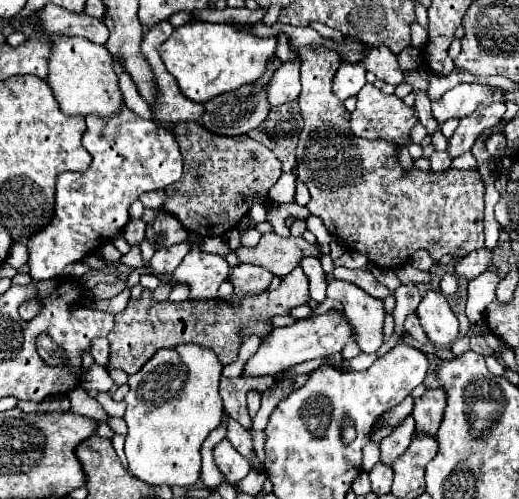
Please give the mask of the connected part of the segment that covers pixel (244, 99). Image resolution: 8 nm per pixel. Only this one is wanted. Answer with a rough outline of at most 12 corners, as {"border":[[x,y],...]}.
{"border":[[266,85],[216,95],[200,125],[214,135],[246,135],[272,109]]}

